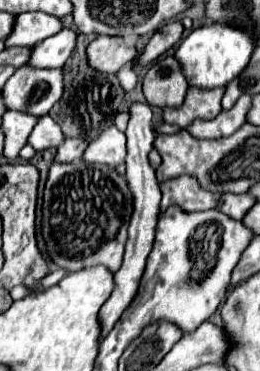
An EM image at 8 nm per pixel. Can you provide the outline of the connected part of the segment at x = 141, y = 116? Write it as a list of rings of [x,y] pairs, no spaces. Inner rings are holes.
[[[133,102],[129,106],[129,126],[125,130],[127,134],[127,184],[129,190],[133,194],[133,216],[131,216],[131,224],[129,224],[129,240],[125,246],[125,256],[123,256],[123,264],[121,268],[115,272],[115,290],[111,294],[111,298],[103,304],[103,310],[99,310],[99,316],[103,318],[103,338],[111,332],[111,326],[115,326],[115,322],[121,318],[123,310],[131,304],[131,300],[137,294],[137,286],[141,280],[141,274],[145,270],[145,260],[151,252],[153,246],[153,238],[155,238],[155,224],[157,224],[157,216],[161,212],[161,190],[159,190],[159,182],[155,180],[155,170],[151,168],[147,154],[153,148],[153,132],[151,132],[151,106],[143,104],[143,102]]]

